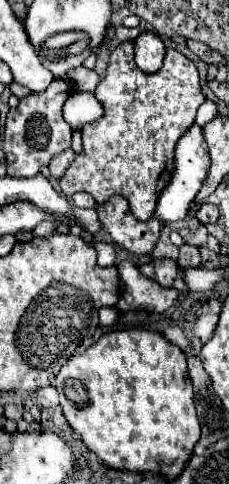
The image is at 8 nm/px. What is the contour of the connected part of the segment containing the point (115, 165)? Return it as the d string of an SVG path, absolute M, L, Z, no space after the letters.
M125 41L111 51L107 77L101 79L101 83L97 85L95 97L105 107L105 115L99 121L89 123L81 129L83 153L75 157L71 167L61 177L59 185L67 197L77 191L85 191L97 203L105 203L111 195L123 195L129 201L129 209L133 211L133 215L139 221L147 221L149 217L153 217L159 193L173 175L175 145L179 137L193 125L195 113L199 105L205 101L205 95L201 93L197 67L183 53L167 49L163 67L157 73L143 73L133 61L133 41Z

